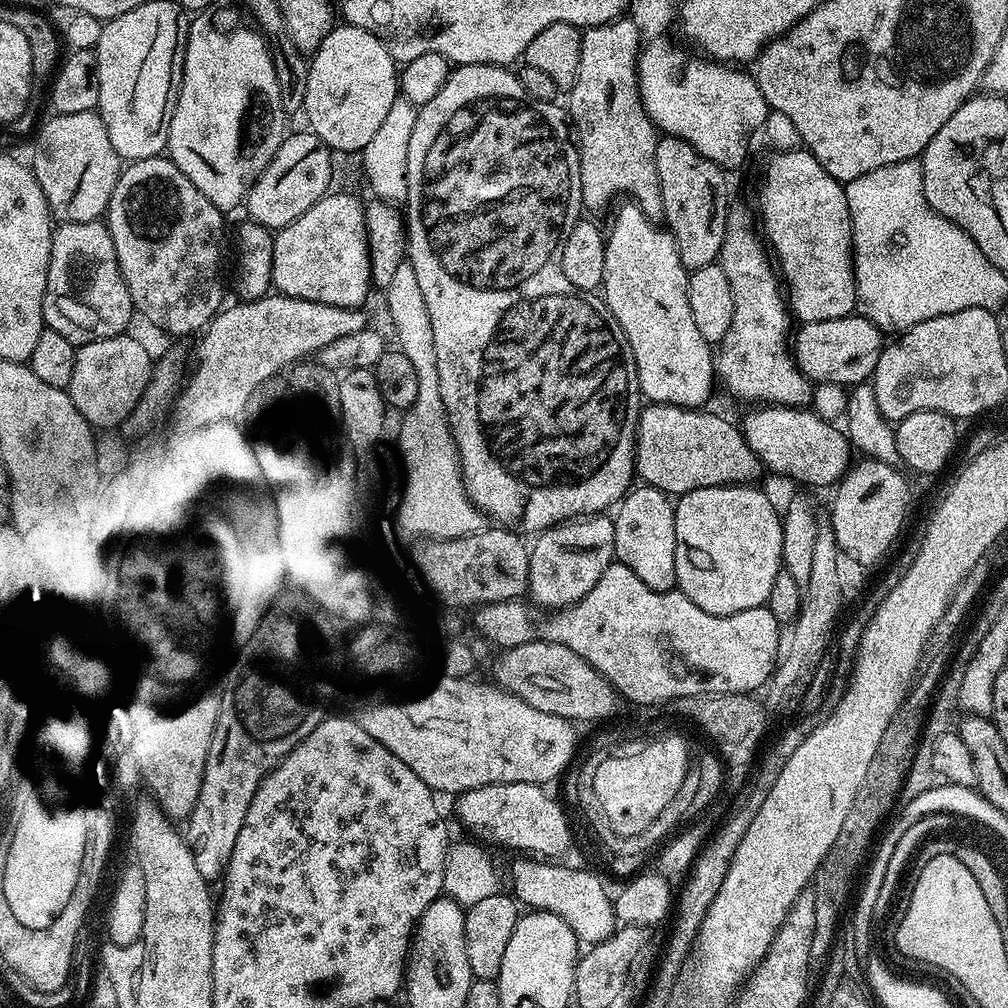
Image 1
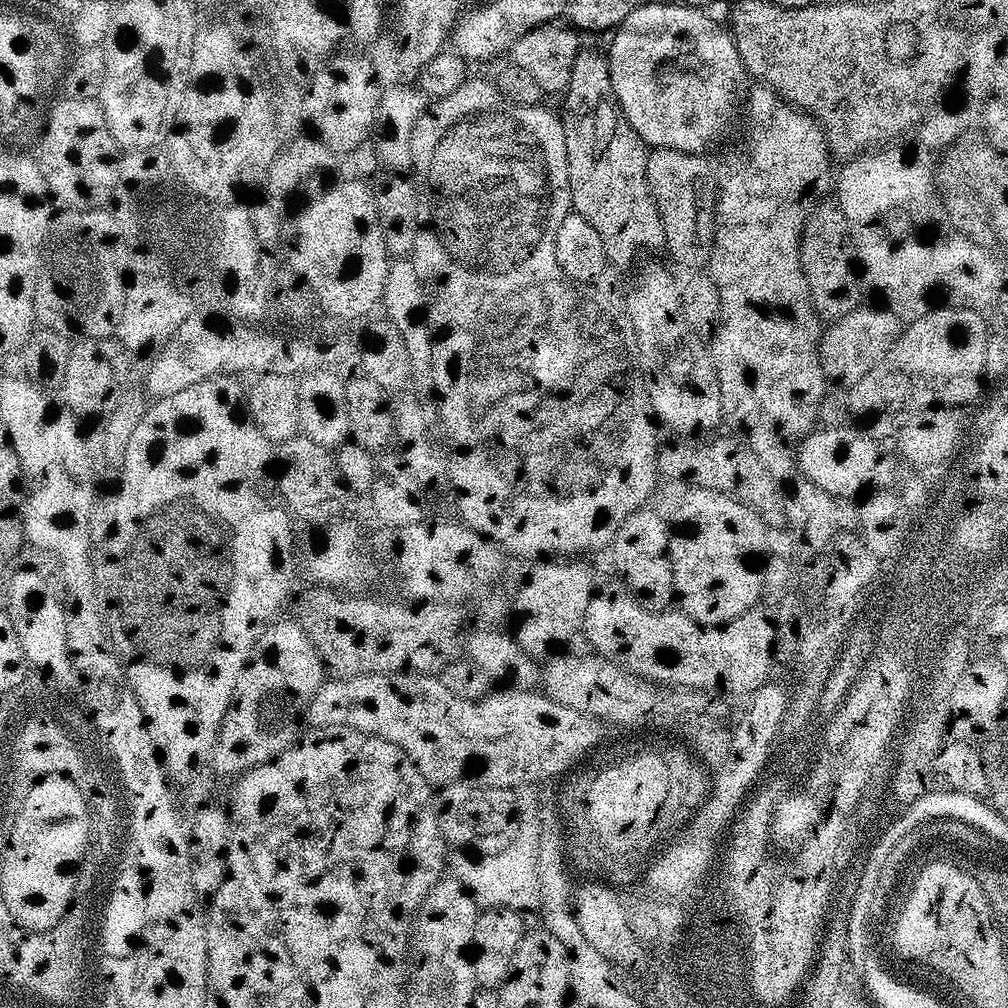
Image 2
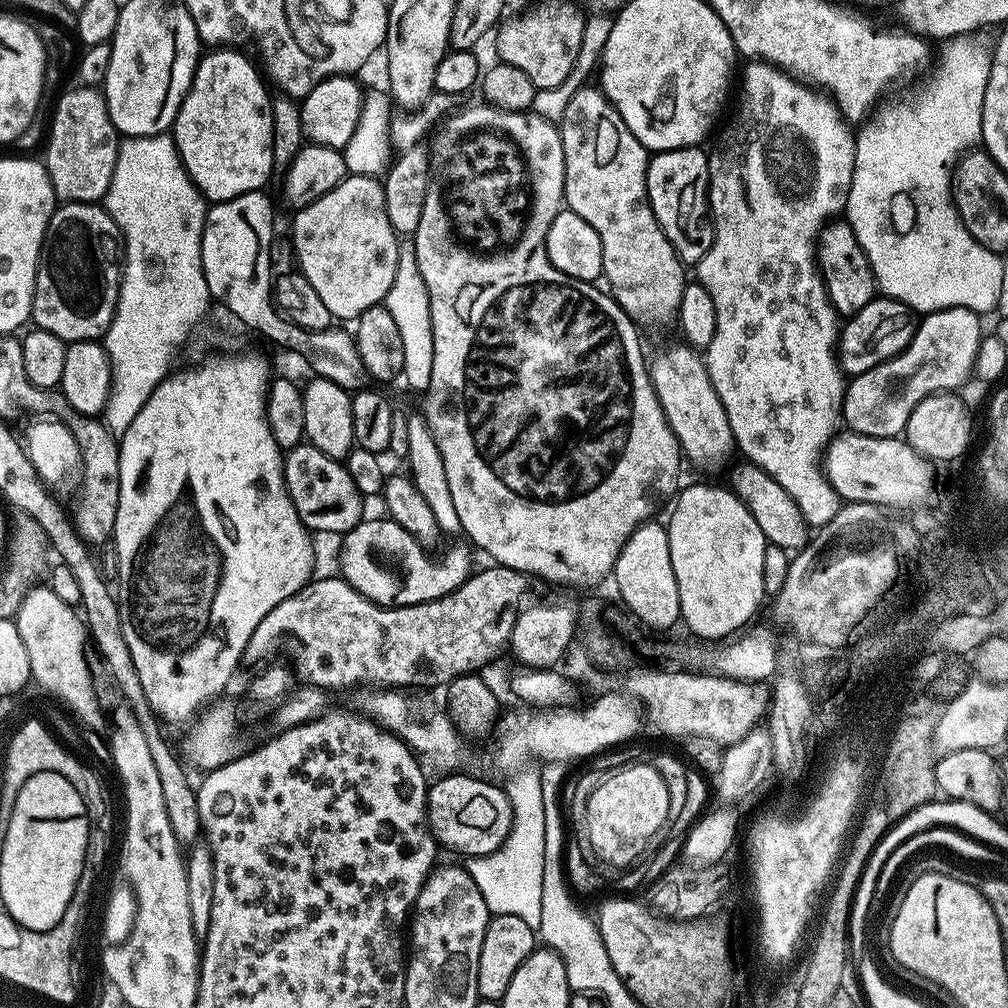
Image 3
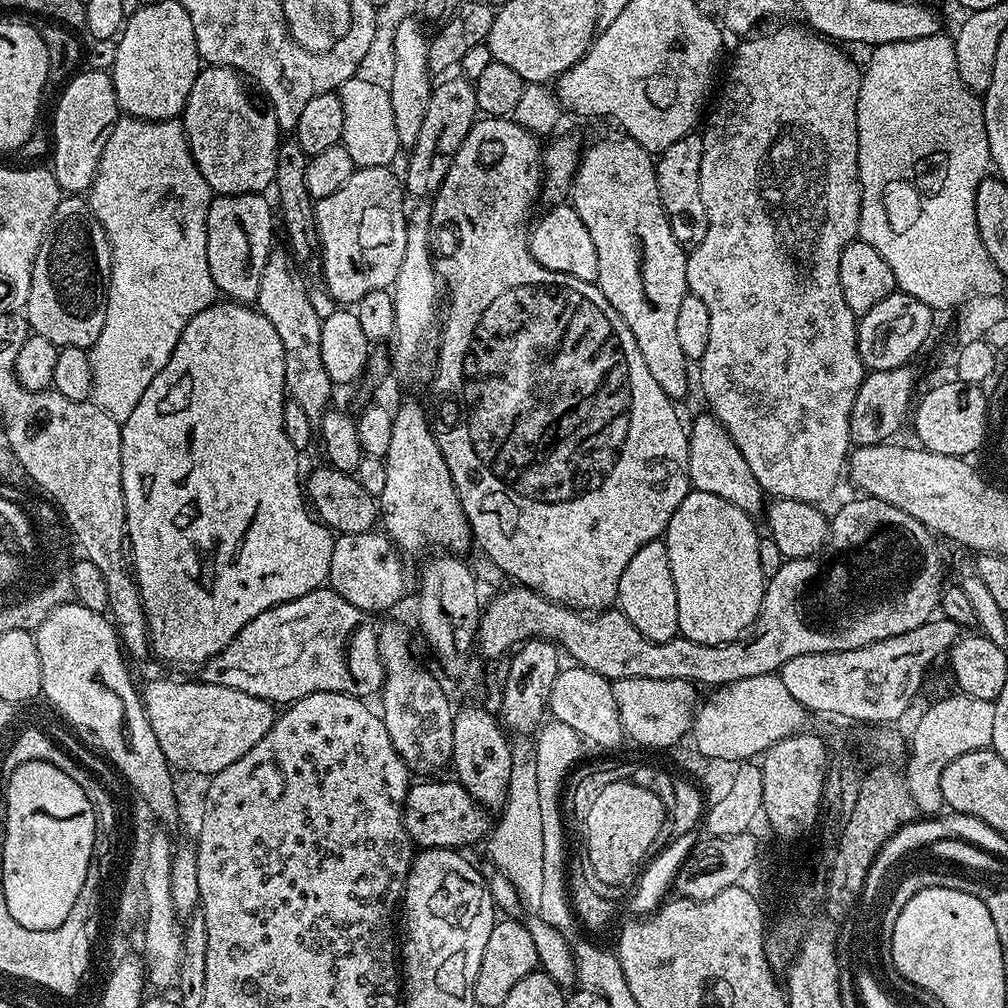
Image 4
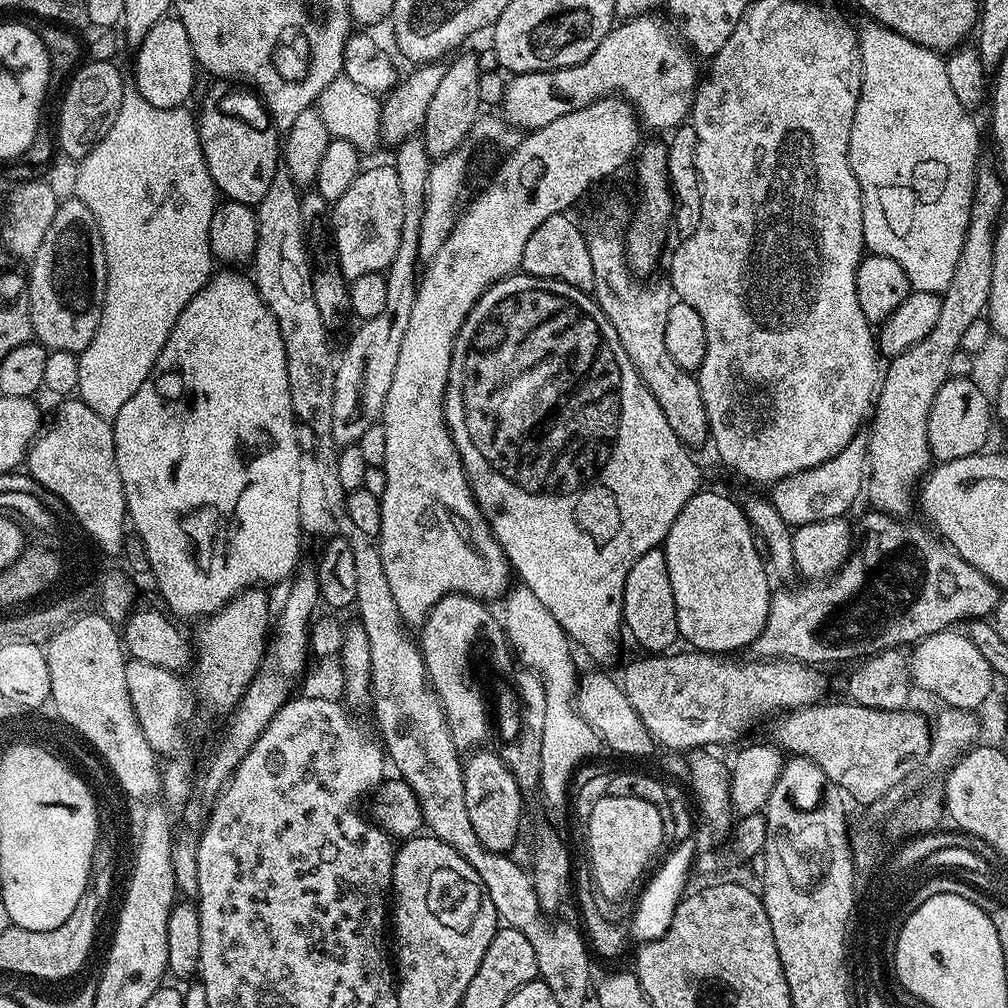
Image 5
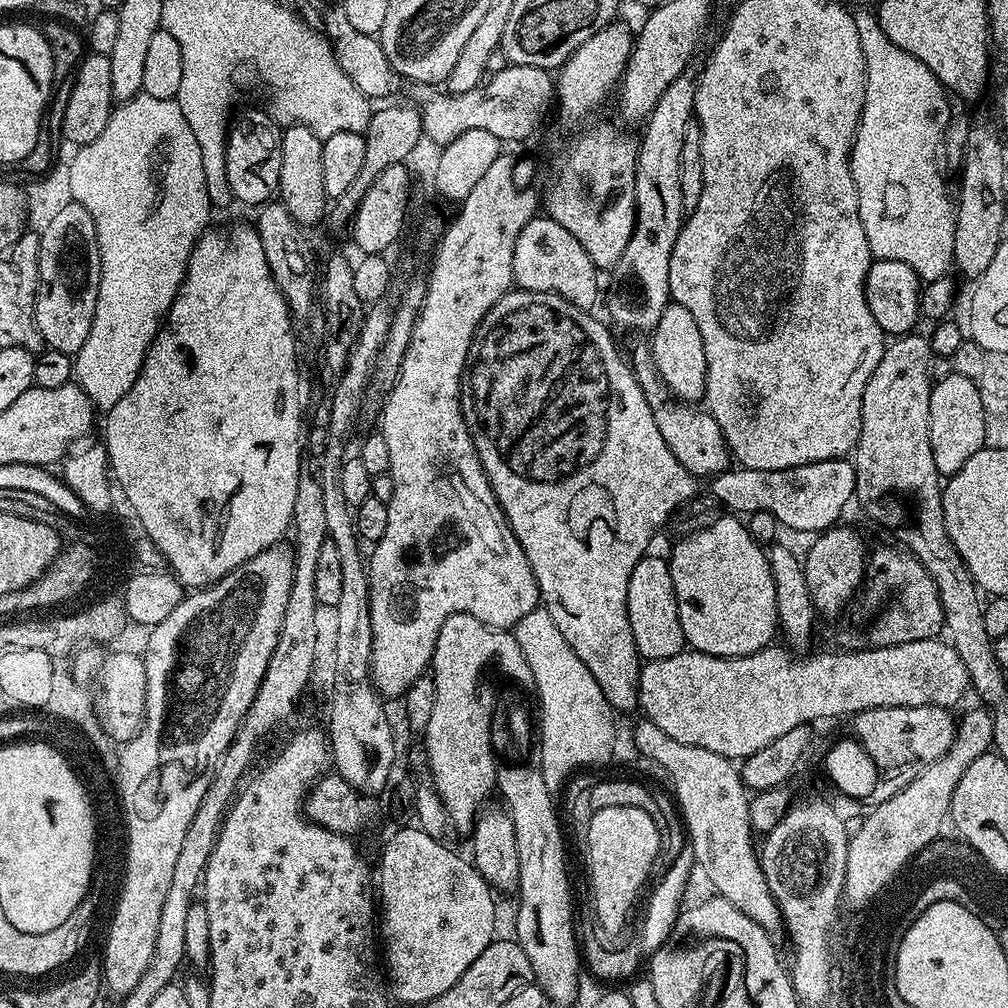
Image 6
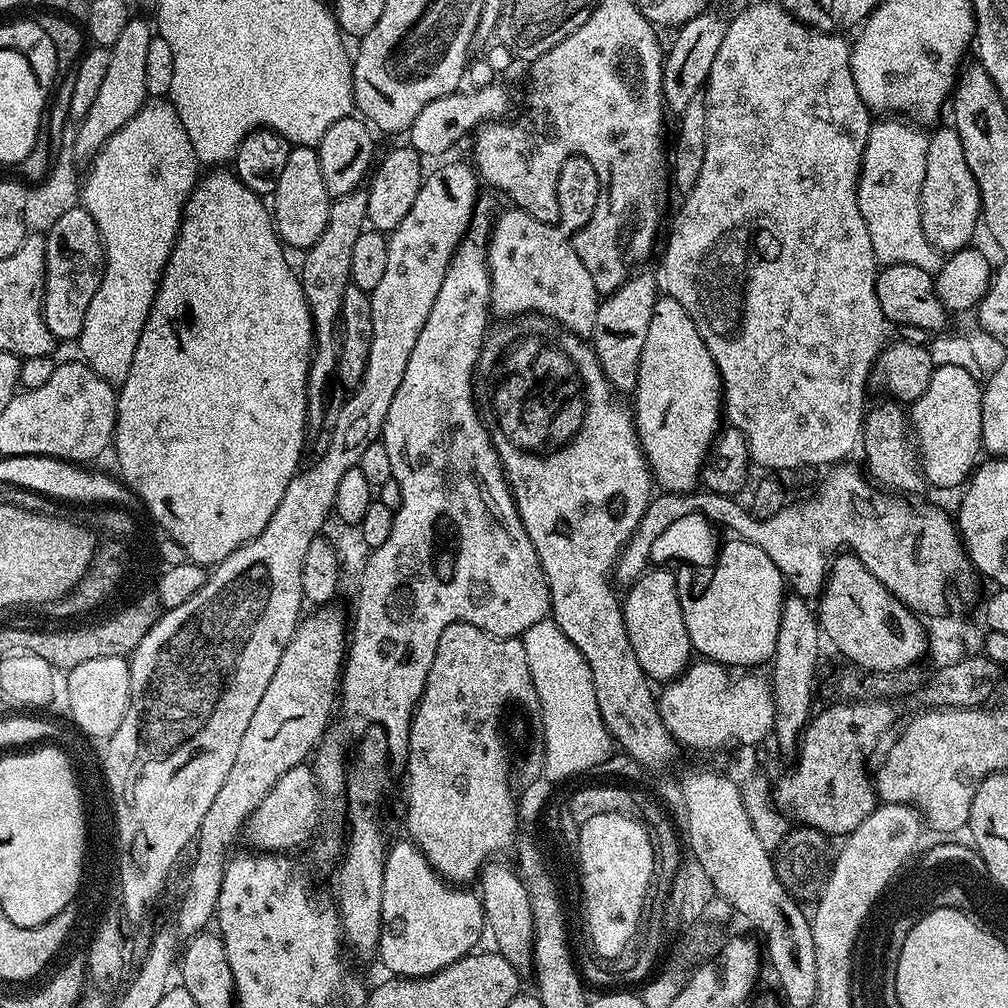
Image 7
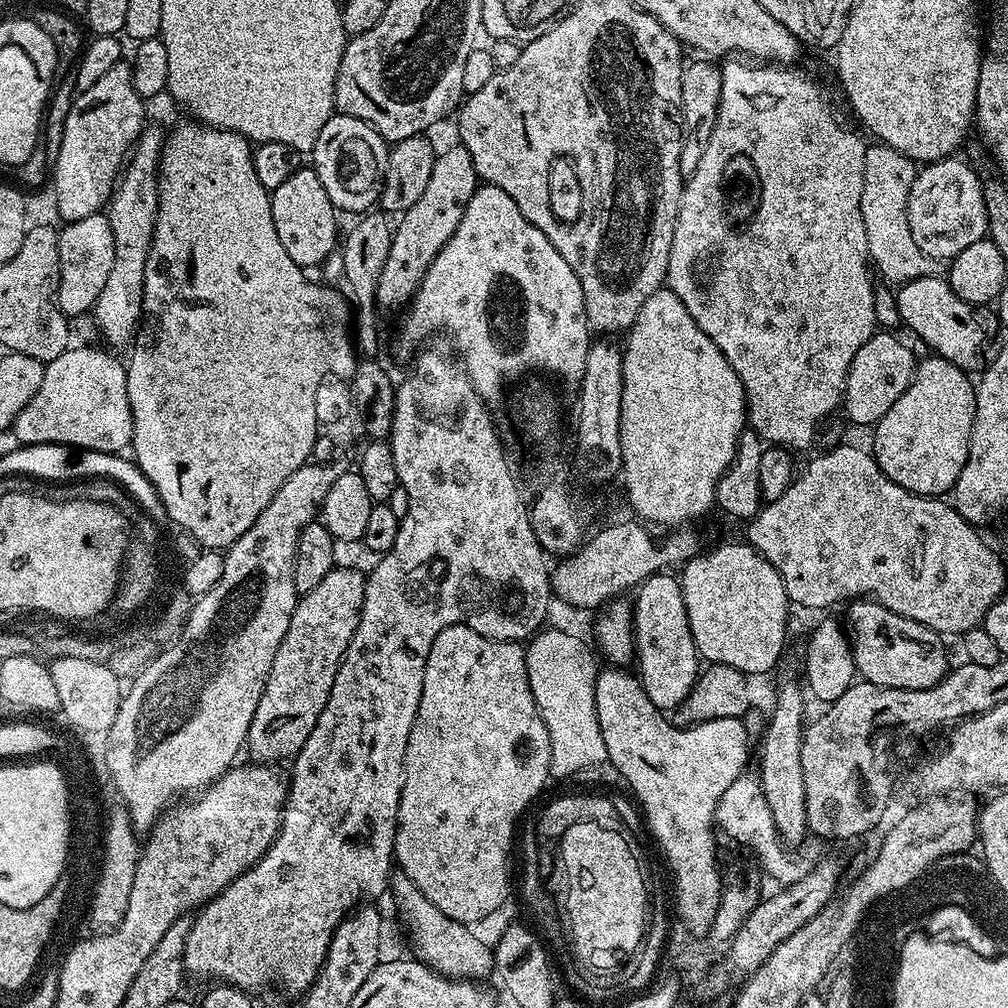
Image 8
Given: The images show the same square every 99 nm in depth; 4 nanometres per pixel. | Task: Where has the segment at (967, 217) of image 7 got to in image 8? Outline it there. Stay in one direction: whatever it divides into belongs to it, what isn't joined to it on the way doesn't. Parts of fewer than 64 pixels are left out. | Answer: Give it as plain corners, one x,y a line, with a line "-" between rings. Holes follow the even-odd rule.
951,156
923,165
917,171
907,199
907,221
912,239
927,257
941,262
951,261
967,246
985,239
988,231
983,181
957,158

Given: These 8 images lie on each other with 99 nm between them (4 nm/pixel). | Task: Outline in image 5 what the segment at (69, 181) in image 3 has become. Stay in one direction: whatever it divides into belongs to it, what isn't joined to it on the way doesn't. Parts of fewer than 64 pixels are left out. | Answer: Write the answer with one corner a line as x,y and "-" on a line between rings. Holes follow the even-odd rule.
88,60
81,63
67,81
60,117
54,123
54,136
65,157
76,162
83,160
98,142
102,142
106,130
114,126
114,118
118,118
118,110
122,110
126,91
124,76
116,66
111,60

